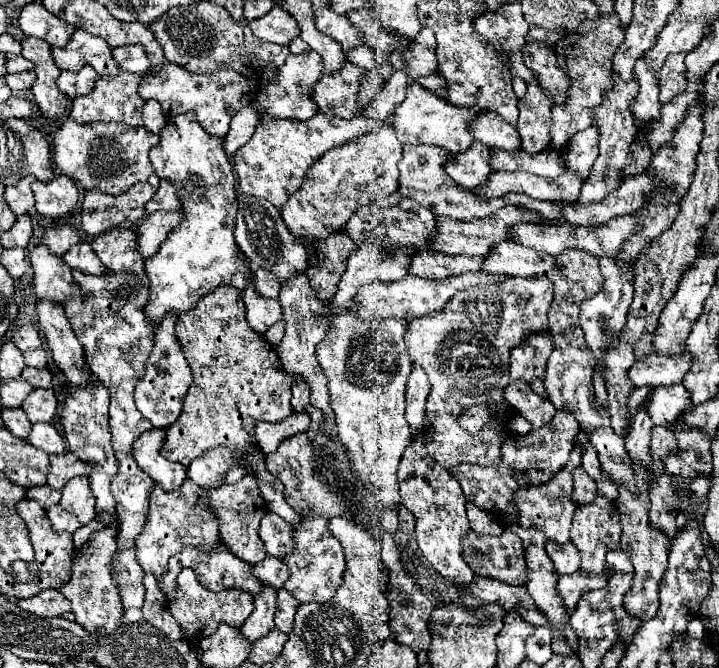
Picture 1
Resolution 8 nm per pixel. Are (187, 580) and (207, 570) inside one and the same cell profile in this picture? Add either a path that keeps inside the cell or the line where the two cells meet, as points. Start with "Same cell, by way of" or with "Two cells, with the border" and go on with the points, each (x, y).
Two cells, with the border (170, 601), (173, 600), (175, 595), (177, 576), (179, 575), (180, 569), (183, 569), (184, 567), (192, 568), (198, 574), (198, 579), (205, 586)

